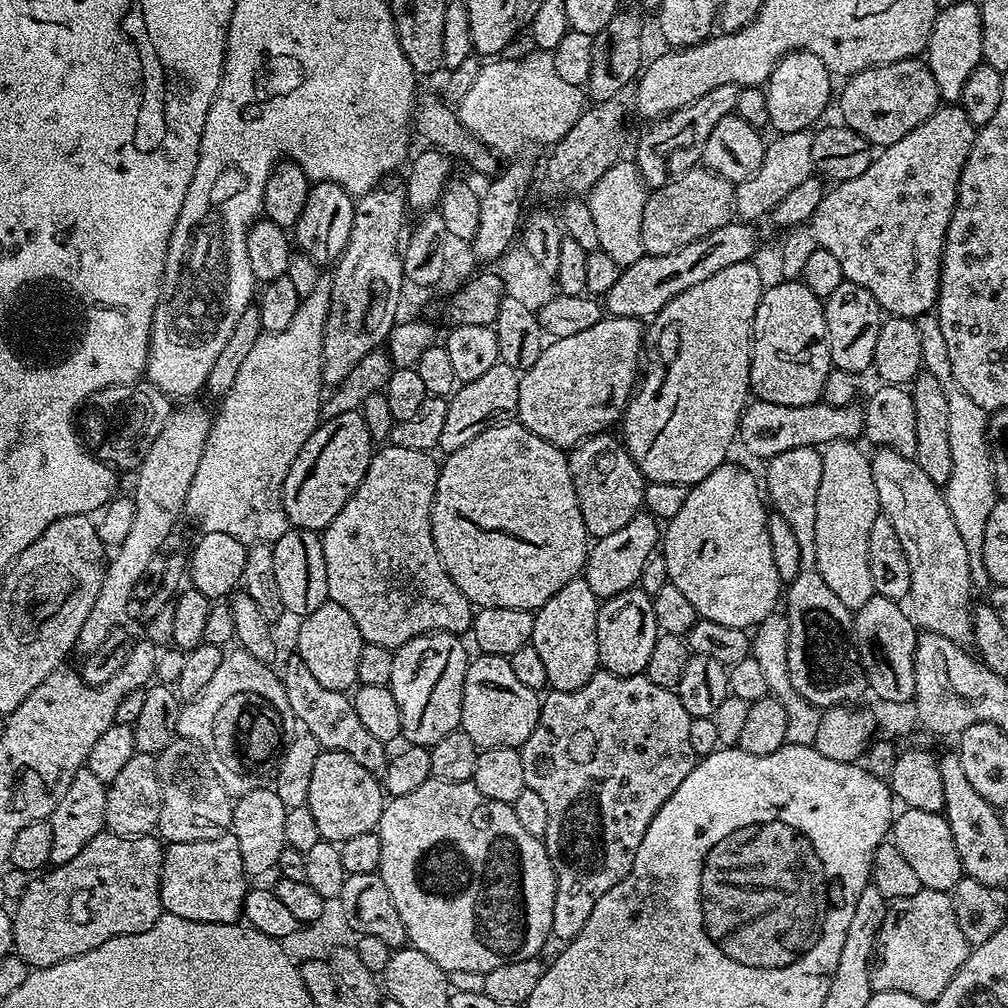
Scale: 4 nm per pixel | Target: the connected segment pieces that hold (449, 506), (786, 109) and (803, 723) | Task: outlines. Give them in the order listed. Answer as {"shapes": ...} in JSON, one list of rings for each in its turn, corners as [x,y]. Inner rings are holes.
{"shapes":[[[[509,422],[478,434],[478,438],[470,438],[466,446],[447,453],[443,459],[440,464],[440,477],[436,483],[436,500],[432,503],[432,537],[446,574],[450,574],[454,586],[462,590],[462,594],[473,606],[477,609],[502,607],[535,610],[550,598],[554,598],[554,594],[558,594],[558,590],[562,590],[566,582],[577,579],[583,573],[584,563],[588,561],[590,537],[586,522],[582,522],[582,510],[578,510],[578,494],[574,494],[574,482],[570,482],[568,457],[561,449],[538,438],[538,434],[534,434],[523,424]]],[[[787,52],[772,71],[772,90],[765,91],[765,106],[770,110],[771,123],[780,124],[779,131],[784,134],[802,132],[806,126],[812,126],[808,124],[814,123],[828,108],[828,79],[829,70],[818,54]]],[[[775,612],[767,616],[757,625],[752,639],[751,659],[758,662],[767,682],[769,693],[782,703],[782,708],[787,714],[786,734],[789,744],[815,745],[818,734],[818,722],[821,711],[806,702],[796,690],[789,676],[789,622],[787,615]]]]}

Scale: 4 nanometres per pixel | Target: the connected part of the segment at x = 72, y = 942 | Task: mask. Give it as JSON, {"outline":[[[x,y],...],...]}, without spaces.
{"outline":[[[107,830],[98,833],[70,862],[55,865],[33,877],[20,899],[15,901],[12,917],[15,955],[21,956],[33,969],[49,968],[63,960],[86,954],[110,938],[150,930],[150,926],[164,915],[160,896],[163,861],[164,846],[155,835],[128,837]]]}

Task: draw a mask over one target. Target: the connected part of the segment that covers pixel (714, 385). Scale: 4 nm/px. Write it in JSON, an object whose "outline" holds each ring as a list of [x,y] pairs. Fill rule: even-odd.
{"outline":[[[743,260],[737,264],[726,266],[726,270],[718,270],[718,274],[710,274],[706,282],[698,282],[698,286],[690,286],[690,290],[682,290],[678,298],[674,298],[664,309],[660,311],[658,318],[651,321],[652,325],[647,325],[646,335],[644,337],[643,347],[645,349],[656,348],[673,348],[674,351],[668,356],[668,365],[663,368],[662,365],[656,364],[648,372],[648,377],[639,381],[638,387],[633,391],[628,404],[624,408],[622,425],[624,424],[624,436],[622,443],[628,449],[632,456],[632,461],[636,463],[636,469],[644,475],[645,481],[648,482],[678,482],[679,484],[700,484],[702,478],[714,474],[714,470],[725,467],[728,451],[735,445],[738,440],[740,430],[740,416],[744,412],[746,405],[750,400],[750,389],[748,379],[750,378],[750,362],[752,361],[752,323],[754,314],[758,310],[762,283],[760,284],[760,272],[755,268],[755,263]]]}

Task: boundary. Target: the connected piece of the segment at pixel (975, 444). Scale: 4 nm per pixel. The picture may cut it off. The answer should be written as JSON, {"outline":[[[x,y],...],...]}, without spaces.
{"outline":[[[925,314],[915,317],[918,326],[918,338],[922,342],[923,367],[938,382],[942,384],[942,390],[946,392],[946,403],[950,406],[950,458],[952,459],[952,473],[946,487],[943,489],[944,501],[948,503],[950,514],[954,518],[954,526],[958,526],[958,534],[962,534],[962,542],[966,546],[968,561],[973,570],[983,569],[982,562],[982,538],[986,534],[986,522],[990,519],[990,512],[994,510],[998,493],[996,491],[996,479],[992,473],[992,454],[988,449],[988,416],[984,409],[974,402],[958,386],[954,378],[954,370],[950,370],[950,353],[946,350],[946,337],[942,335],[940,319],[934,314]]]}

